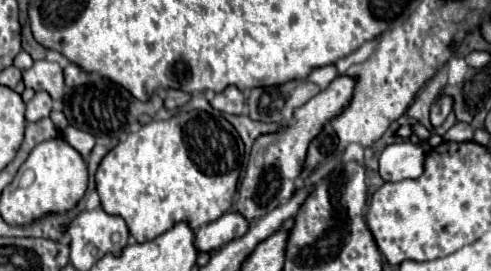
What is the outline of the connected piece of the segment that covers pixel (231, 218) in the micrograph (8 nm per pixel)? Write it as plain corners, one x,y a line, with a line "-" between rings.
228,211
214,223
202,225
194,231
194,245
200,253
212,253
226,245
228,241
234,241
236,237
242,237
248,231
248,223
242,215

